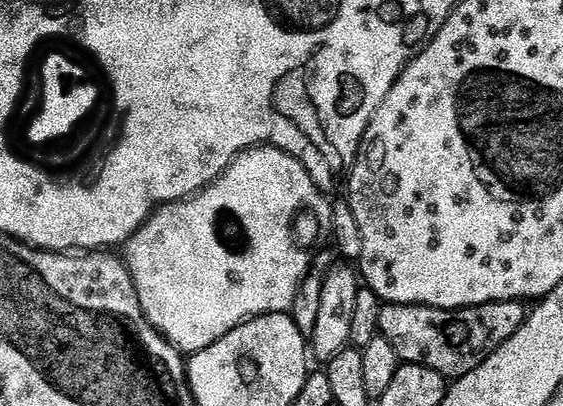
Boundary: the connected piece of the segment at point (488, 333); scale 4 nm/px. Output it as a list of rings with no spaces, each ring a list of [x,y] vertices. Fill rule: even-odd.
[[[493,301],[468,309],[433,309],[427,305],[383,304],[379,334],[392,343],[399,362],[432,367],[442,377],[457,379],[476,371],[526,322],[528,309],[520,301]]]

